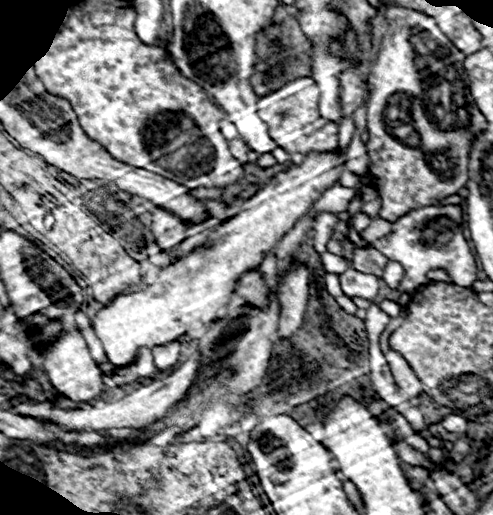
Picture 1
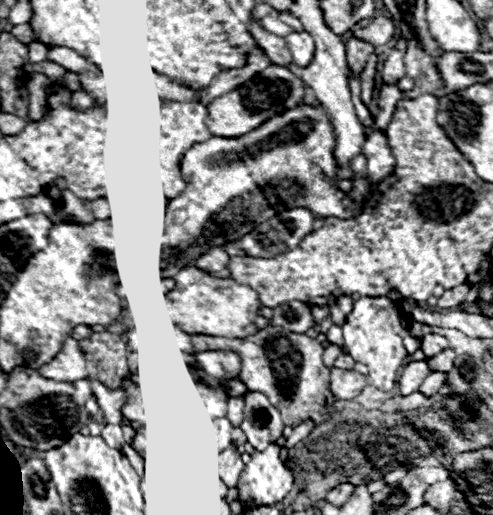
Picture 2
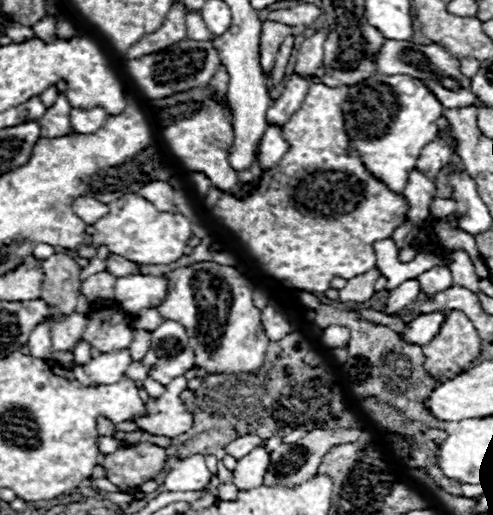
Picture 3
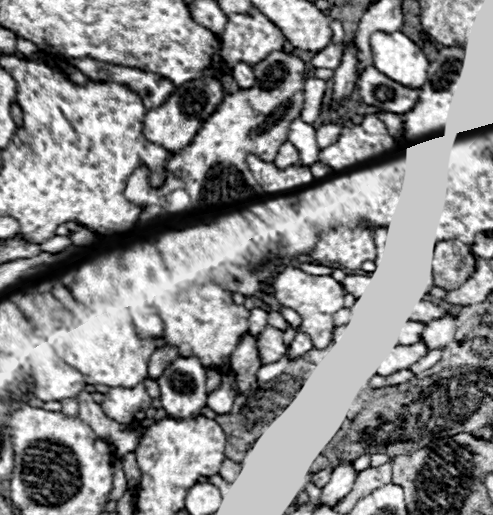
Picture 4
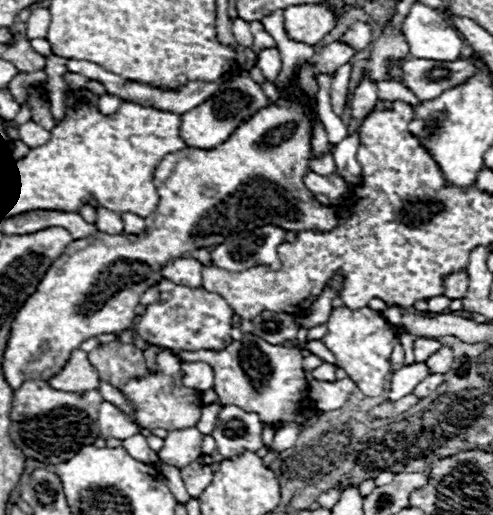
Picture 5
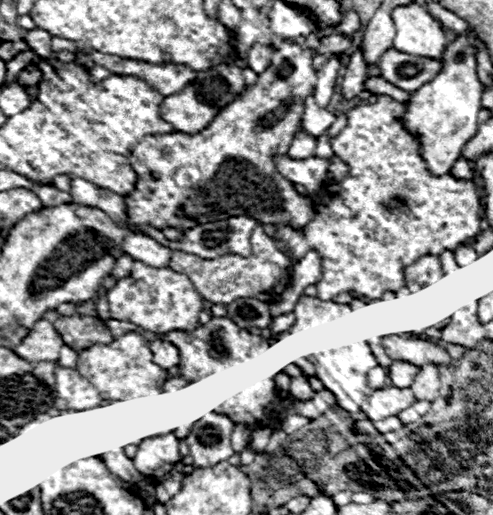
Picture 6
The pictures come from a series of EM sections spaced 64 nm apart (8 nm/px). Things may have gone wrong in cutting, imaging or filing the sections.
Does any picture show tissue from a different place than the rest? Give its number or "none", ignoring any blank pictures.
1

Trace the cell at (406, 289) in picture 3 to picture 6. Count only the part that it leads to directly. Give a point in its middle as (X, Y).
(490, 307)

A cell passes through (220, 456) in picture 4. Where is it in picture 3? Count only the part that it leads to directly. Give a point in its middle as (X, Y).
(168, 418)

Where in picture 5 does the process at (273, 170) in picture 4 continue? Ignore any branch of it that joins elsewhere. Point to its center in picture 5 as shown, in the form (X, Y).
(332, 186)

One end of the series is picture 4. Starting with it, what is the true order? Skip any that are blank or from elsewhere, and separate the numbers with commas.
4, 6, 5, 2, 3

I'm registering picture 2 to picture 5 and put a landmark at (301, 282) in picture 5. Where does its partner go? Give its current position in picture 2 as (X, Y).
(328, 272)

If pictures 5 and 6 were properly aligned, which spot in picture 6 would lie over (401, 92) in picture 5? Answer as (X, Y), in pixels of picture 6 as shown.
(382, 85)

